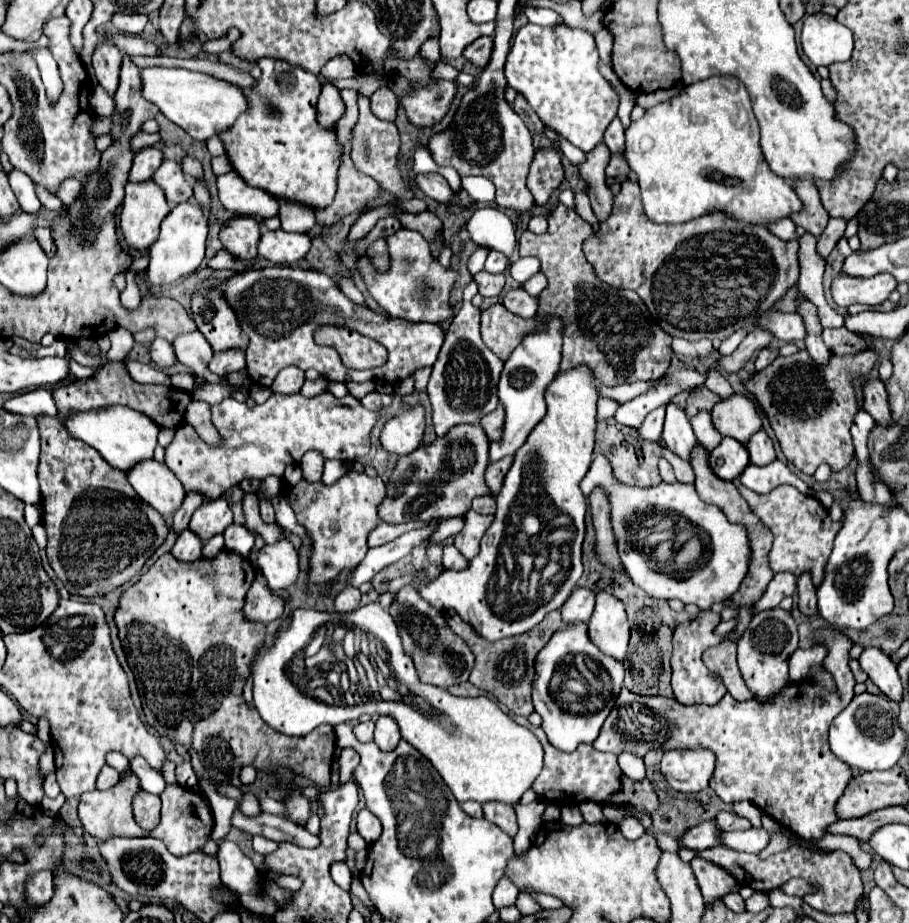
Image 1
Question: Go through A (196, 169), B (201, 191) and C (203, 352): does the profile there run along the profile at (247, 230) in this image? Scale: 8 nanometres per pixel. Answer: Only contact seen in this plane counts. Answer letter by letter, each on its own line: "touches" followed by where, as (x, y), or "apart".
A: apart
B: apart
C: apart

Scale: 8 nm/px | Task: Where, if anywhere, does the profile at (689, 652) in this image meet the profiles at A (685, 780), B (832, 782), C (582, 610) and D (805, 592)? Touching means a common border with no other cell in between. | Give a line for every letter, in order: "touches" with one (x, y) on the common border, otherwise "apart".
A: apart
B: touches (698, 703)
C: apart
D: apart

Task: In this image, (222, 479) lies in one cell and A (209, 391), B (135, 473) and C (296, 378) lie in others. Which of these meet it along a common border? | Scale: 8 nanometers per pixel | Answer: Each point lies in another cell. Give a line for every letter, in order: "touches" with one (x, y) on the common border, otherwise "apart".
A: touches (220, 401)
B: touches (176, 476)
C: touches (285, 393)

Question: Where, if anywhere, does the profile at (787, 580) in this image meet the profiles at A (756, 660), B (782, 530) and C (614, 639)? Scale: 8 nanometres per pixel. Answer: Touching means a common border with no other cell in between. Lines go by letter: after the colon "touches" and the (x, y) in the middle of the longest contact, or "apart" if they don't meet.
A: touches (765, 611)
B: touches (787, 571)
C: apart

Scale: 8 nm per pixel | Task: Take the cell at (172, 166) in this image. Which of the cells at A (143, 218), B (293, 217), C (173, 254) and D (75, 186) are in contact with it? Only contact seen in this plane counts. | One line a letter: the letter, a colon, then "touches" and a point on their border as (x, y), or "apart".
A: touches (163, 191)
B: apart
C: touches (182, 201)
D: apart

